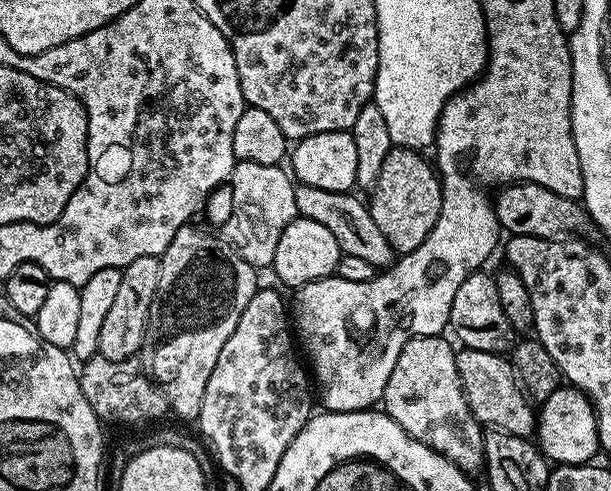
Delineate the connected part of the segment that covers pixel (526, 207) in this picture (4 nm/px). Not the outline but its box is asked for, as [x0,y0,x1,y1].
[495,182,593,240]

